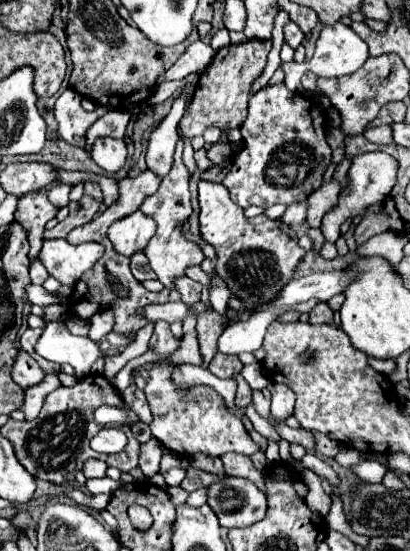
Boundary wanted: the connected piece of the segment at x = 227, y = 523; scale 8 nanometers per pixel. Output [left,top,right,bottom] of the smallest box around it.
[207,476,265,528]

